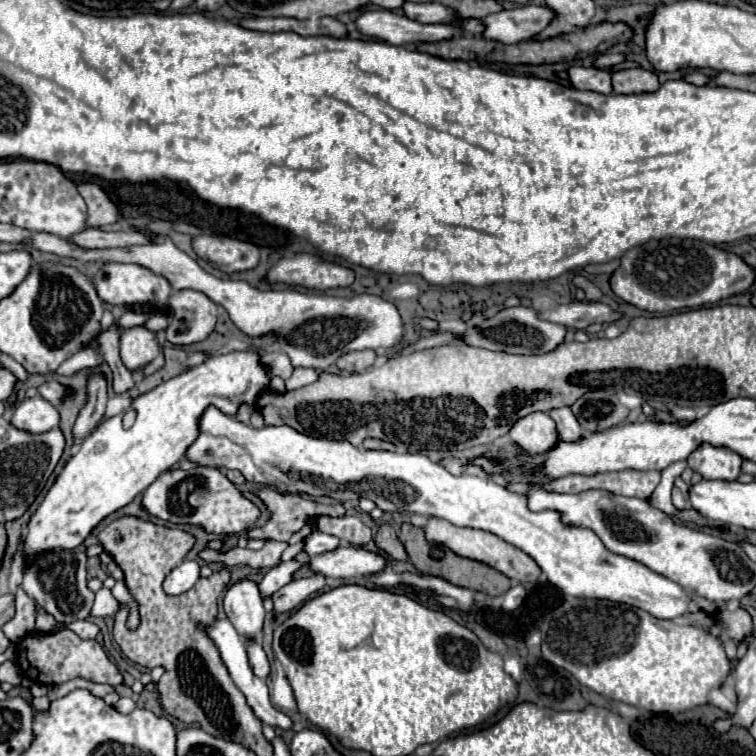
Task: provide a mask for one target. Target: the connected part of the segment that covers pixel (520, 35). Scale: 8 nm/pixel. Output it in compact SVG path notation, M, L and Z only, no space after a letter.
M521 6L513 10L501 10L497 14L489 14L483 18L485 22L485 38L499 40L503 44L515 44L521 40L531 40L541 34L557 12L549 6Z

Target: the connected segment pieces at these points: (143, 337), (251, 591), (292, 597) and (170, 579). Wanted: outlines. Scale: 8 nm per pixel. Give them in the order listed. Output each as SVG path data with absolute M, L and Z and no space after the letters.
M133 326L123 332L121 336L121 358L123 364L135 372L143 364L151 362L159 354L159 342L155 332L147 330L145 326Z
M243 578L231 584L225 592L225 614L243 638L255 638L261 634L265 610L257 582Z
M313 574L313 576L299 578L299 580L285 584L271 596L275 602L275 612L289 612L289 610L299 608L305 600L317 594L323 586L325 586L323 574Z
M183 560L177 568L173 568L173 572L165 578L163 582L163 590L167 594L183 594L189 588L195 586L195 582L199 580L199 564L195 560Z

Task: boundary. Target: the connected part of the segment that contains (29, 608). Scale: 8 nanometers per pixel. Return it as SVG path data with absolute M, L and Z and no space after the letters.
M21 588L15 592L15 616L11 622L3 626L5 636L19 644L33 628L35 628L35 616L37 616L37 604L33 598L29 598Z

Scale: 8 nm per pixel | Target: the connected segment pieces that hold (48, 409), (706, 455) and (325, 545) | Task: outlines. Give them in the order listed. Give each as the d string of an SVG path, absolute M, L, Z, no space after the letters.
M41 396L25 398L13 412L13 426L27 432L47 432L59 426L59 412Z
M703 444L689 458L687 464L693 472L699 472L705 480L737 480L741 474L743 458L727 448L711 448Z
M315 532L307 544L305 544L305 552L309 556L319 556L319 554L325 554L325 552L331 552L335 548L341 546L341 540L337 536L331 536L331 534L323 534L323 532Z

